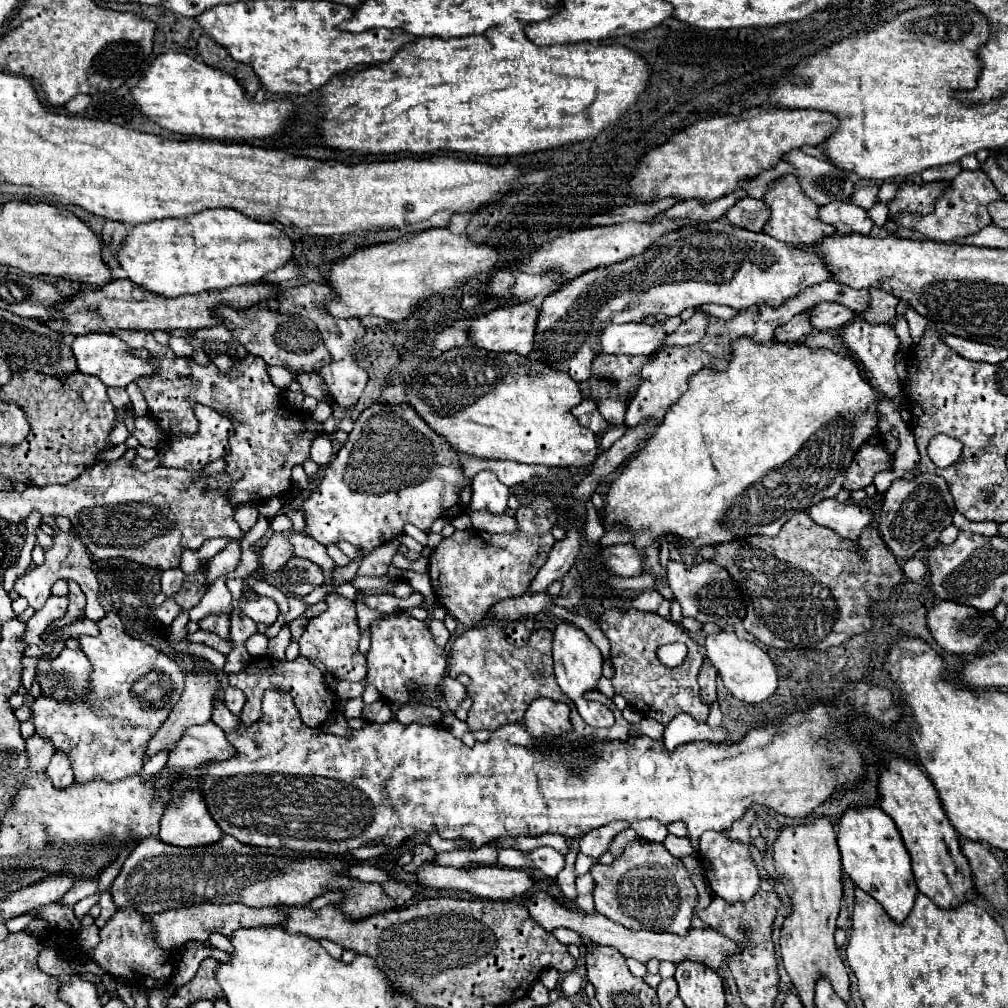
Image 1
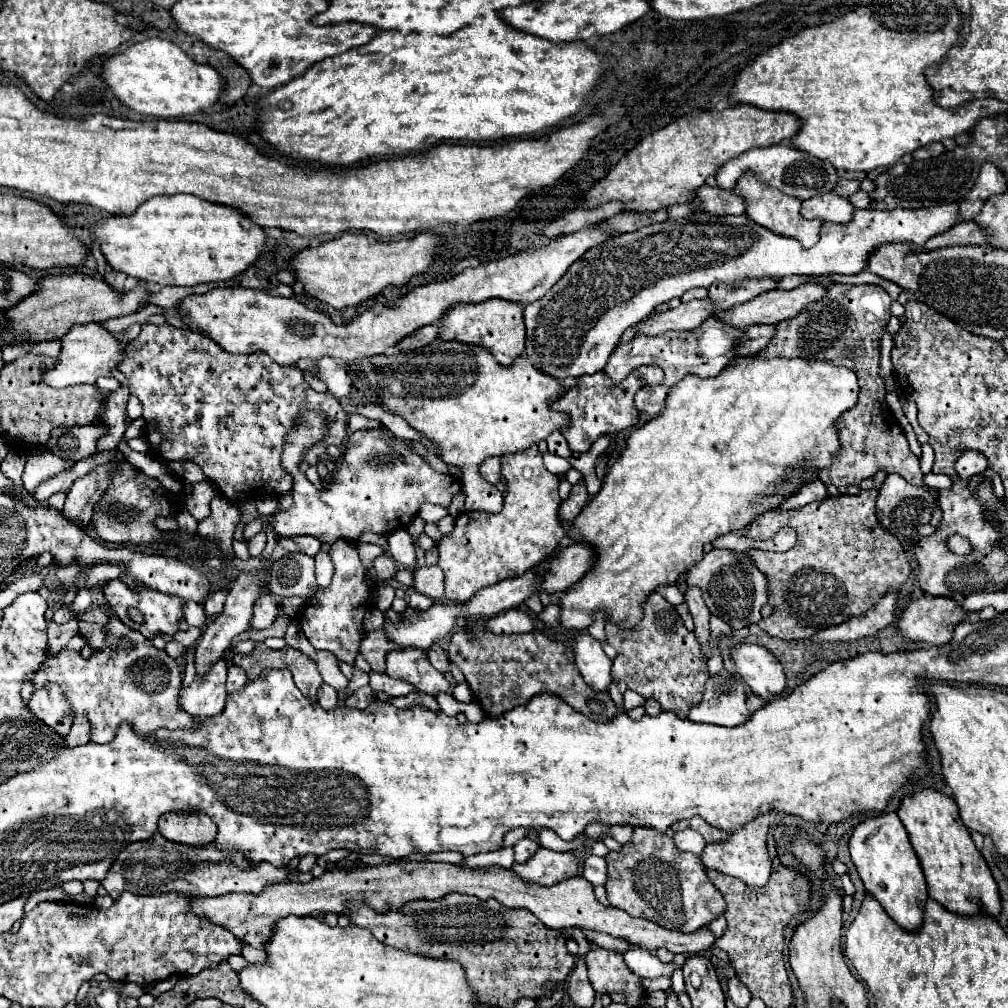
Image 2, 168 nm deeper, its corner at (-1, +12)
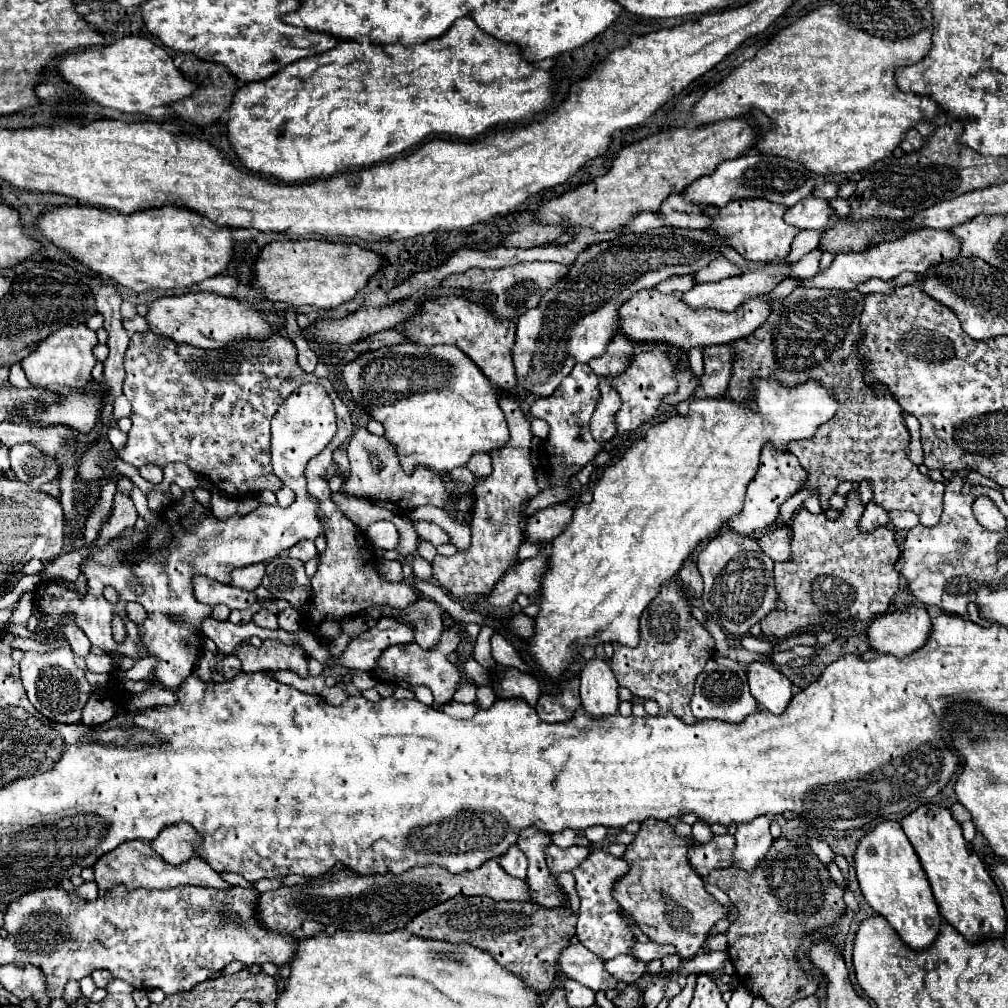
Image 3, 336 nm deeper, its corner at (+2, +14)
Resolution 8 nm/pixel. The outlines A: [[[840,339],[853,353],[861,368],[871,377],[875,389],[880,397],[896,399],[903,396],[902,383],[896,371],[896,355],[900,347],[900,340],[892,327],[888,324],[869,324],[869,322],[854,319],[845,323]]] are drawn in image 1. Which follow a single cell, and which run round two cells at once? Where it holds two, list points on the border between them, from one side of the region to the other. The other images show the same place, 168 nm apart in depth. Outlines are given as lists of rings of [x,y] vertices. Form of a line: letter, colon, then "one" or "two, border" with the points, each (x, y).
A: one

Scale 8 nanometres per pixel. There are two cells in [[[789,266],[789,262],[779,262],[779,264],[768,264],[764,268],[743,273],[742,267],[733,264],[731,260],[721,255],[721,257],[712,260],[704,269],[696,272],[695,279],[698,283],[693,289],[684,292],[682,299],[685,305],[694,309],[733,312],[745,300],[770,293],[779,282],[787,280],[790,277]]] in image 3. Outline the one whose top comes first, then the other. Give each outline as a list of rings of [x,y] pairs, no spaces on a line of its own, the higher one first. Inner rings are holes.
[[[721,255],[721,257],[712,260],[704,269],[696,272],[695,279],[698,284],[712,283],[741,275],[741,273],[743,273],[742,267],[733,264],[731,260]]]
[[[779,262],[779,264],[768,264],[764,268],[755,271],[741,273],[734,277],[720,280],[719,282],[696,284],[693,289],[683,293],[683,302],[685,305],[694,309],[713,309],[720,312],[733,312],[734,309],[741,306],[741,303],[755,296],[770,293],[779,282],[787,280],[790,277],[790,263]]]

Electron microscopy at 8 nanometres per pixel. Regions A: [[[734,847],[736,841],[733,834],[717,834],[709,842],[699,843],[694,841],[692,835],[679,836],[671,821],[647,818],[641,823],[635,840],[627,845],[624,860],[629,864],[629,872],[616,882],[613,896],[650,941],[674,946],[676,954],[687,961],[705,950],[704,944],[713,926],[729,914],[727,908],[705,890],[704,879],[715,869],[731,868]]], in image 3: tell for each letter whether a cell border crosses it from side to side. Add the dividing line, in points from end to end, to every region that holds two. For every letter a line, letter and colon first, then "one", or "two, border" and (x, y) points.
A: two, border (693, 840), (686, 851), (686, 858), (690, 866), (703, 879)

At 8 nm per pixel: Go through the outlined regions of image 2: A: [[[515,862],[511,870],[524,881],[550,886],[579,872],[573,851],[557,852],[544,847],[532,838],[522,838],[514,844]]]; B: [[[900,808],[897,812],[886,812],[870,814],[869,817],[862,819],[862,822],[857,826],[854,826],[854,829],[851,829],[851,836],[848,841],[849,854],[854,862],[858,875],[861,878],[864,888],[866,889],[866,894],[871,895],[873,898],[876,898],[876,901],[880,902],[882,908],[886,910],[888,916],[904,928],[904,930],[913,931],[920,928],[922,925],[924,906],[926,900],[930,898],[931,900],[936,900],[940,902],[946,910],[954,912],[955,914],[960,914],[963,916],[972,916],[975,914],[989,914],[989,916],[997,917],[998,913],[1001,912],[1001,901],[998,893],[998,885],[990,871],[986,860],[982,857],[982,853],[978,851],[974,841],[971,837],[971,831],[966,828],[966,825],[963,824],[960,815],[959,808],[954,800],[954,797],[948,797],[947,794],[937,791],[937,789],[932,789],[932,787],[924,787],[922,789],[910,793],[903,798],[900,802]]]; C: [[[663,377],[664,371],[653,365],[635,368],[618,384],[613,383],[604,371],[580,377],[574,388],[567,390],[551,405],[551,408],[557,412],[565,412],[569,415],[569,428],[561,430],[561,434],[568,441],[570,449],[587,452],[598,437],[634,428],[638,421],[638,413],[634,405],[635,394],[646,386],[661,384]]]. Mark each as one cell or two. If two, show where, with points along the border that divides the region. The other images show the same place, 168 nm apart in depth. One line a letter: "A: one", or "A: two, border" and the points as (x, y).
A: two, border (540, 847), (523, 862), (515, 862)
B: two, border (897, 812), (896, 815), (907, 833), (913, 851), (917, 855), (929, 897)
C: one

